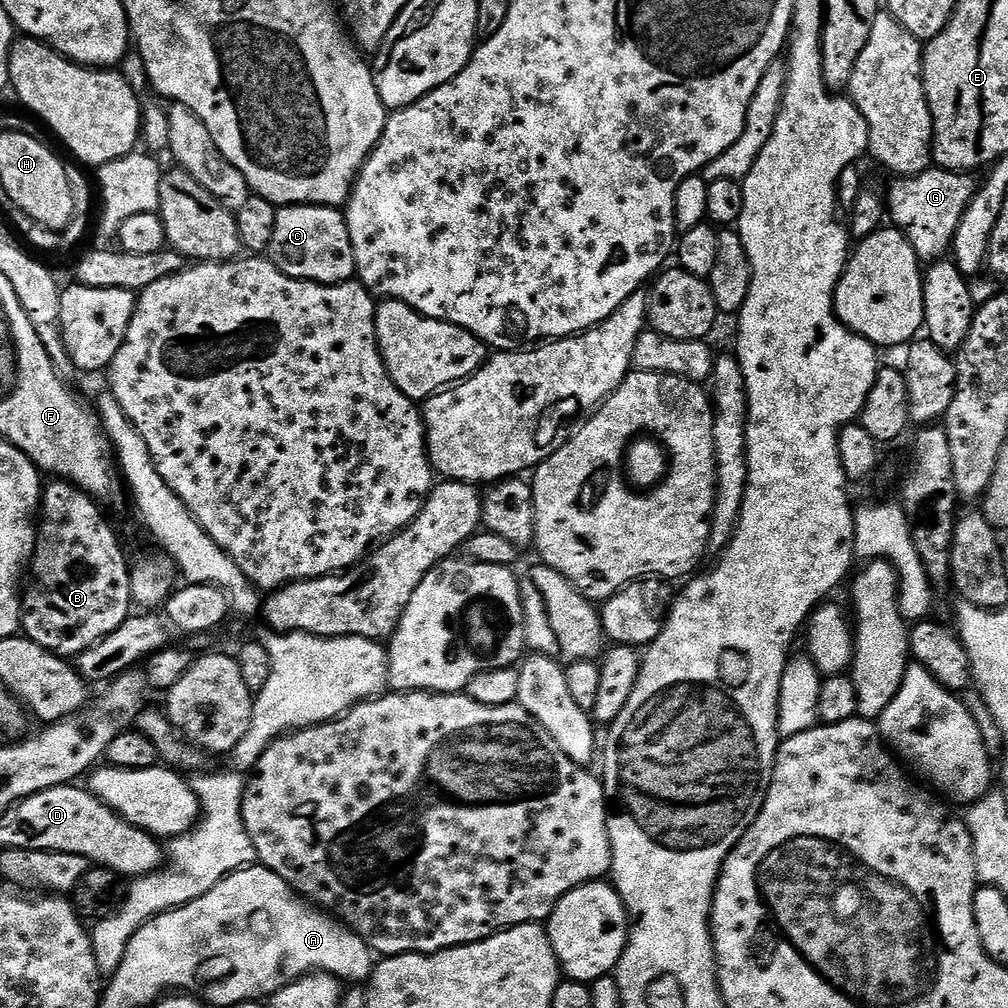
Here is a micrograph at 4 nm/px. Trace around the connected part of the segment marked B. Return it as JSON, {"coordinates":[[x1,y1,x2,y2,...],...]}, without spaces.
{"coordinates":[[59,478,45,483,40,497,38,527,36,530,36,553,30,565,32,585,22,592,20,622,23,635,38,642,46,650,65,658,75,658,106,638,122,622,126,622,133,611,132,568,124,557,124,548,116,537,110,521,104,517,99,503,69,480]]}

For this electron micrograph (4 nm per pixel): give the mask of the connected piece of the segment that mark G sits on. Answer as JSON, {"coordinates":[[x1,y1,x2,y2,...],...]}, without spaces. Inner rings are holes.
{"coordinates":[[935,166,917,176,905,176,893,179,892,189,886,192,886,212,891,223,903,232,905,238,914,246,916,257,922,262,935,262,949,255,952,239,958,230,958,222,962,222,962,214,966,214,966,206,970,206,972,195,976,193,978,184,971,175,963,172,947,172]]}

